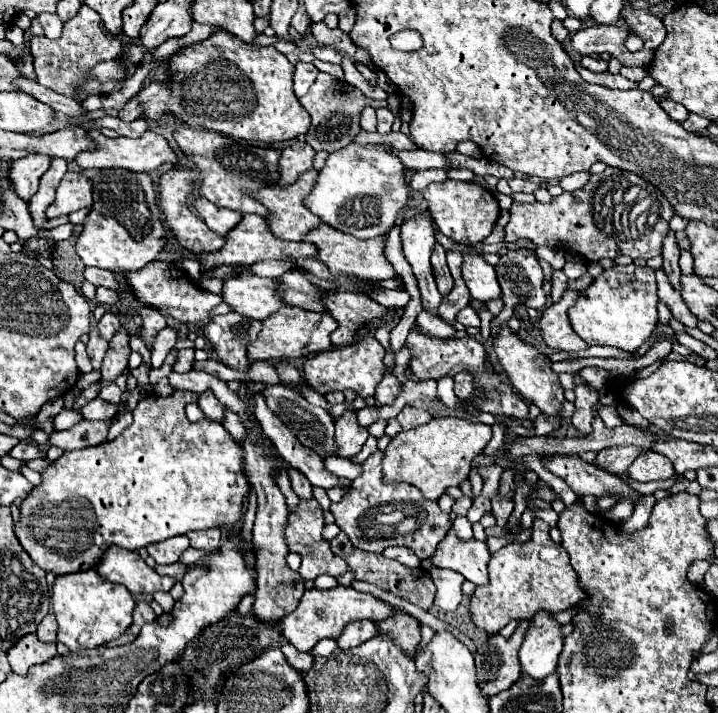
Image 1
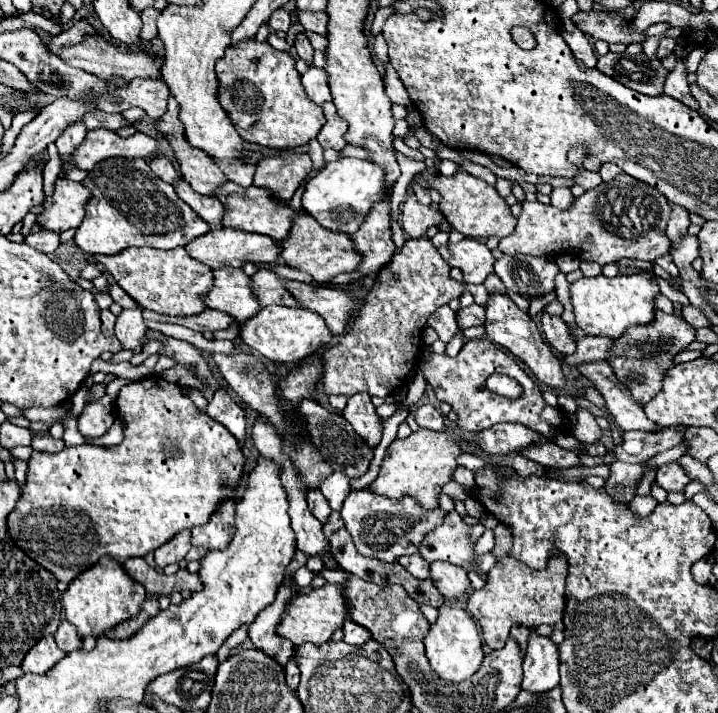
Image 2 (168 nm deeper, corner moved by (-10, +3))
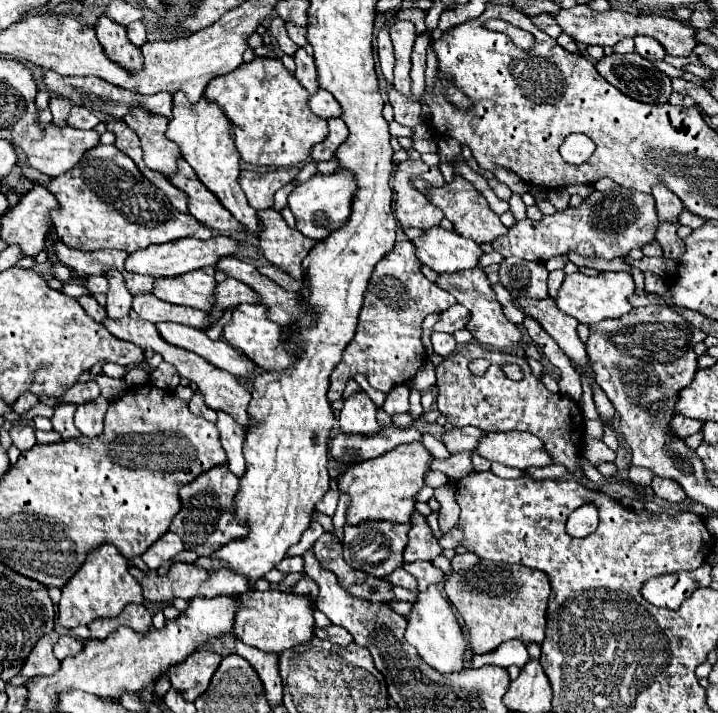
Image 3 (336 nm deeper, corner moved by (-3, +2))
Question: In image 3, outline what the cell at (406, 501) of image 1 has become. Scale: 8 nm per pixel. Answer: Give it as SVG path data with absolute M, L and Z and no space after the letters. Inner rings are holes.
M375 521L375 523L359 523L359 527L343 527L343 559L353 569L363 569L375 577L387 577L393 569L397 569L403 563L403 551L407 545L407 531L411 529L411 523L387 523L387 521Z

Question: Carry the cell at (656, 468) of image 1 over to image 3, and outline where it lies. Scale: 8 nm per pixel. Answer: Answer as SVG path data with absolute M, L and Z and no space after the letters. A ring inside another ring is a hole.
M653 477L653 483L651 483L651 489L657 497L661 499L667 499L671 503L681 503L687 495L685 491L679 487L679 483L675 483L673 479L659 479L659 477Z

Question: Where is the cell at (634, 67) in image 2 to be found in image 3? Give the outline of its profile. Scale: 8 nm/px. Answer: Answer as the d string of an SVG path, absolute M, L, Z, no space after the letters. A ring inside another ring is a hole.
M613 53L613 55L603 57L601 61L597 61L595 67L597 67L599 75L603 79L607 79L613 87L623 91L631 99L637 99L637 101L643 101L643 103L667 103L669 95L673 91L671 89L671 79L663 71L659 71L653 61L643 59L639 53L629 53L629 55Z

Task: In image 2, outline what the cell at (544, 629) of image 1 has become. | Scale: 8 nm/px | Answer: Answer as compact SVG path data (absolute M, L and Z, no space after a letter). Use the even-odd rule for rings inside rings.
M532 630L524 658L524 678L520 682L520 690L534 694L552 690L560 682L558 666L558 646L550 638L538 636Z

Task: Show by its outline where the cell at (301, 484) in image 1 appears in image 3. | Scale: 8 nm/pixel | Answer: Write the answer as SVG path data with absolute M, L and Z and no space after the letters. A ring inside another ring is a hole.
M313 519L313 521L311 521L311 527L301 535L301 541L299 541L297 545L293 545L293 547L287 551L287 555L303 555L323 533L325 533L325 529L317 523L317 519Z

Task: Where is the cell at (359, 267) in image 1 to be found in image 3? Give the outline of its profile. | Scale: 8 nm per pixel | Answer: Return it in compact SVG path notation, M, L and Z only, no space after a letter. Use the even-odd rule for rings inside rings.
M263 209L257 211L259 219L265 225L265 231L259 235L259 249L265 255L265 259L289 273L295 279L303 279L305 271L301 267L301 261L307 257L309 249L315 247L319 241L307 239L299 229L289 227L281 213L275 209ZM297 247L303 247L297 251Z

